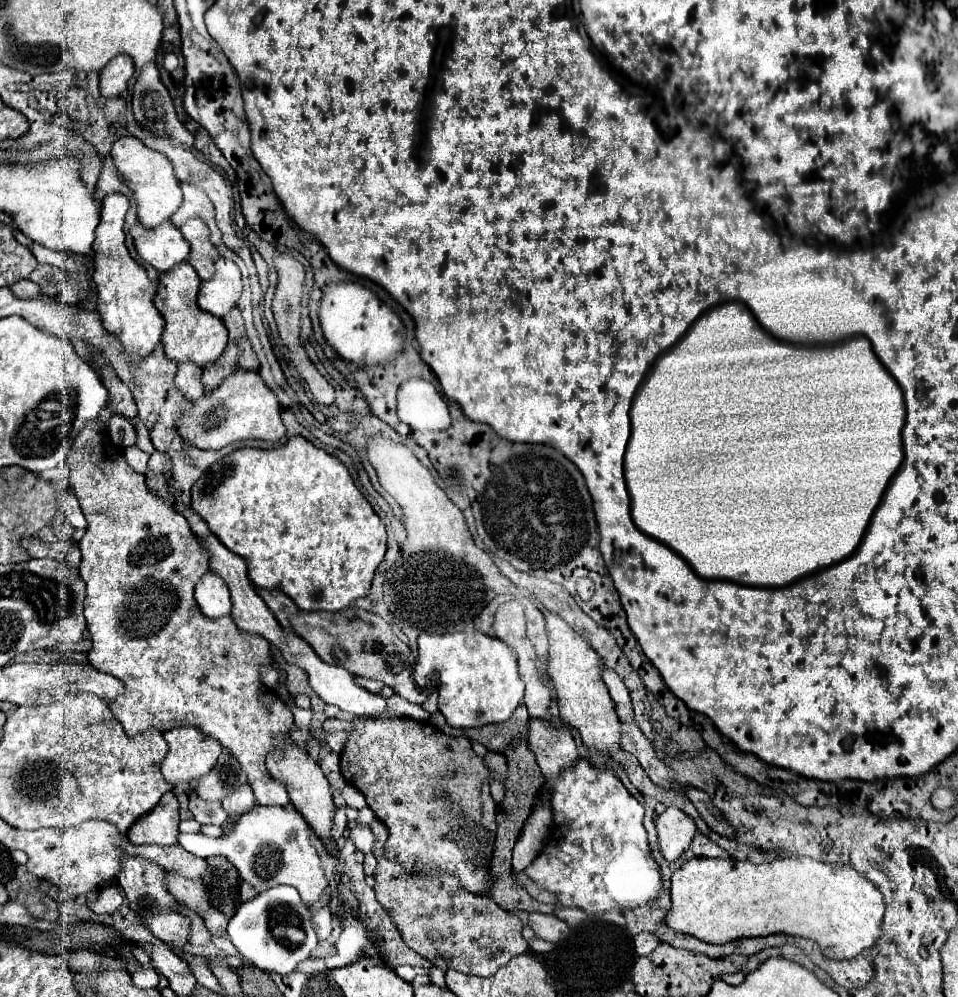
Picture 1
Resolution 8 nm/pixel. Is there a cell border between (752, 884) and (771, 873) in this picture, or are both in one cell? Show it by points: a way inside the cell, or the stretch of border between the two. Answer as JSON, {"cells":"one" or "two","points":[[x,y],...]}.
{"cells":"one","points":[[753,889]]}

